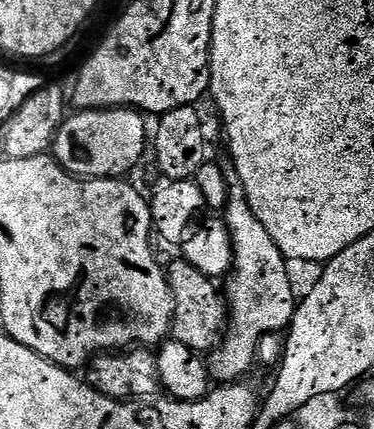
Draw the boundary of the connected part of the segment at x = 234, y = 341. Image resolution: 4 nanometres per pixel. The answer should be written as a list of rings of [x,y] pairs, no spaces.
[[[230,161],[224,162],[222,168],[227,182],[227,206],[221,212],[221,219],[231,235],[234,266],[225,279],[229,326],[221,342],[210,352],[209,368],[210,378],[226,385],[236,382],[237,377],[247,377],[243,375],[249,374],[251,366],[257,363],[259,343],[266,335],[288,330],[295,315],[297,300],[289,285],[287,260],[283,258],[281,249],[277,249],[273,237],[269,237],[265,225],[261,225],[253,209],[249,209],[241,177],[237,177]]]

